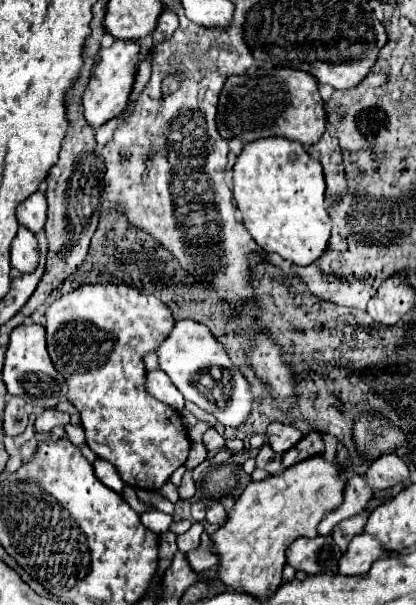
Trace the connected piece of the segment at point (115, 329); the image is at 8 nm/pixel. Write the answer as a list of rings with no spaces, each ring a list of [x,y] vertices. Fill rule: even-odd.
[[[86,284],[78,290],[64,294],[52,302],[46,310],[46,338],[50,358],[60,374],[66,374],[68,394],[66,398],[78,408],[82,426],[86,430],[86,444],[90,450],[116,466],[124,484],[132,488],[158,490],[168,482],[170,474],[182,466],[190,454],[188,430],[182,416],[168,404],[156,400],[146,392],[146,366],[144,356],[154,352],[160,342],[170,334],[174,326],[170,308],[156,296],[146,296],[140,290],[126,284]]]

